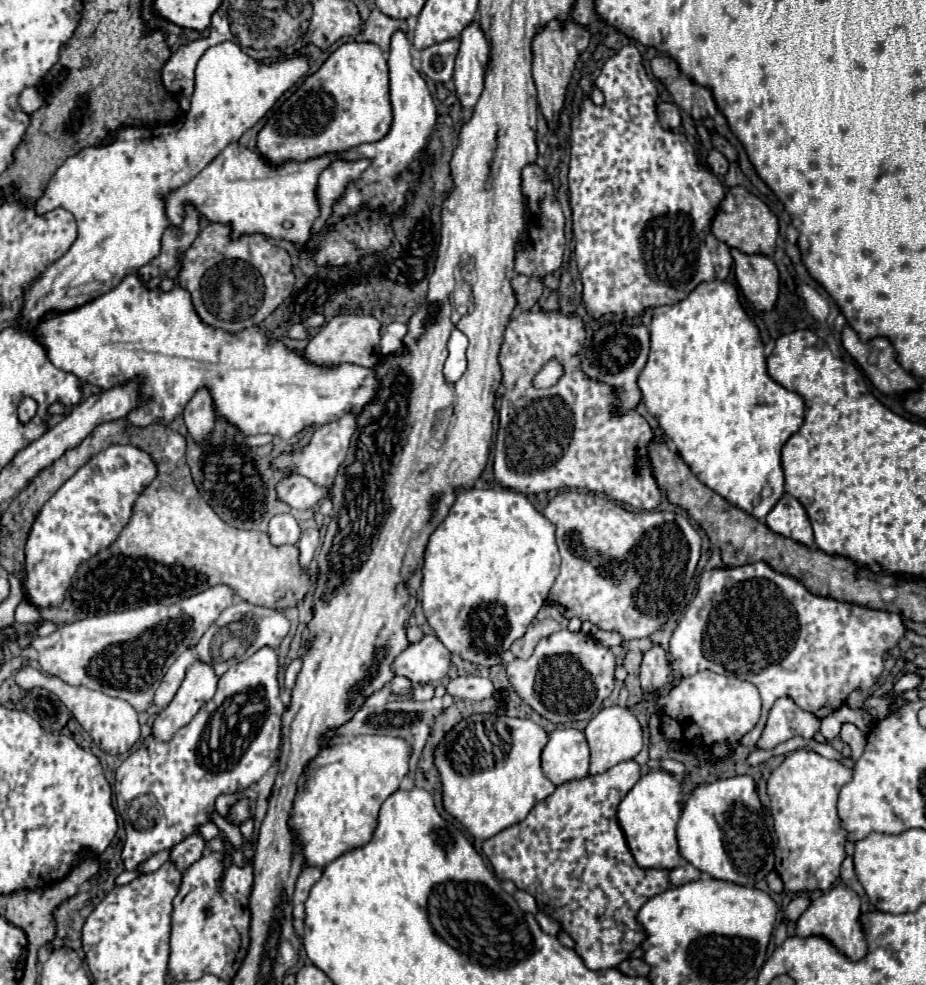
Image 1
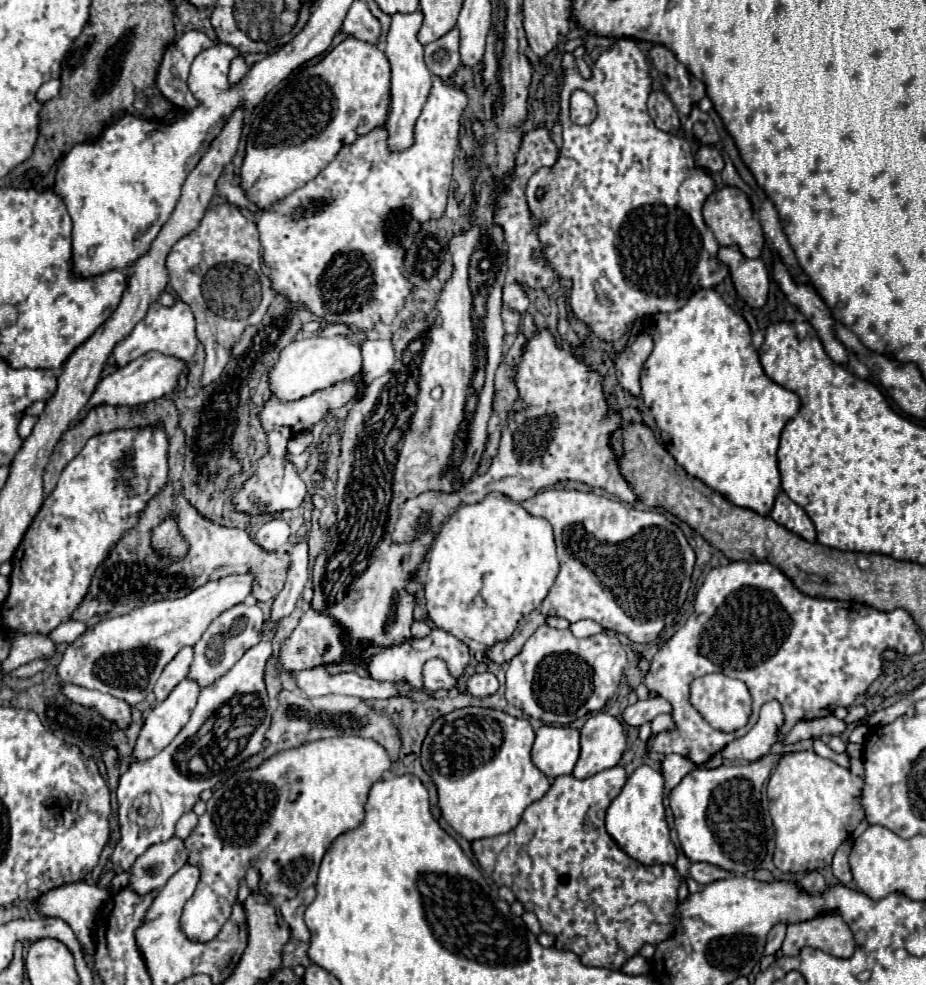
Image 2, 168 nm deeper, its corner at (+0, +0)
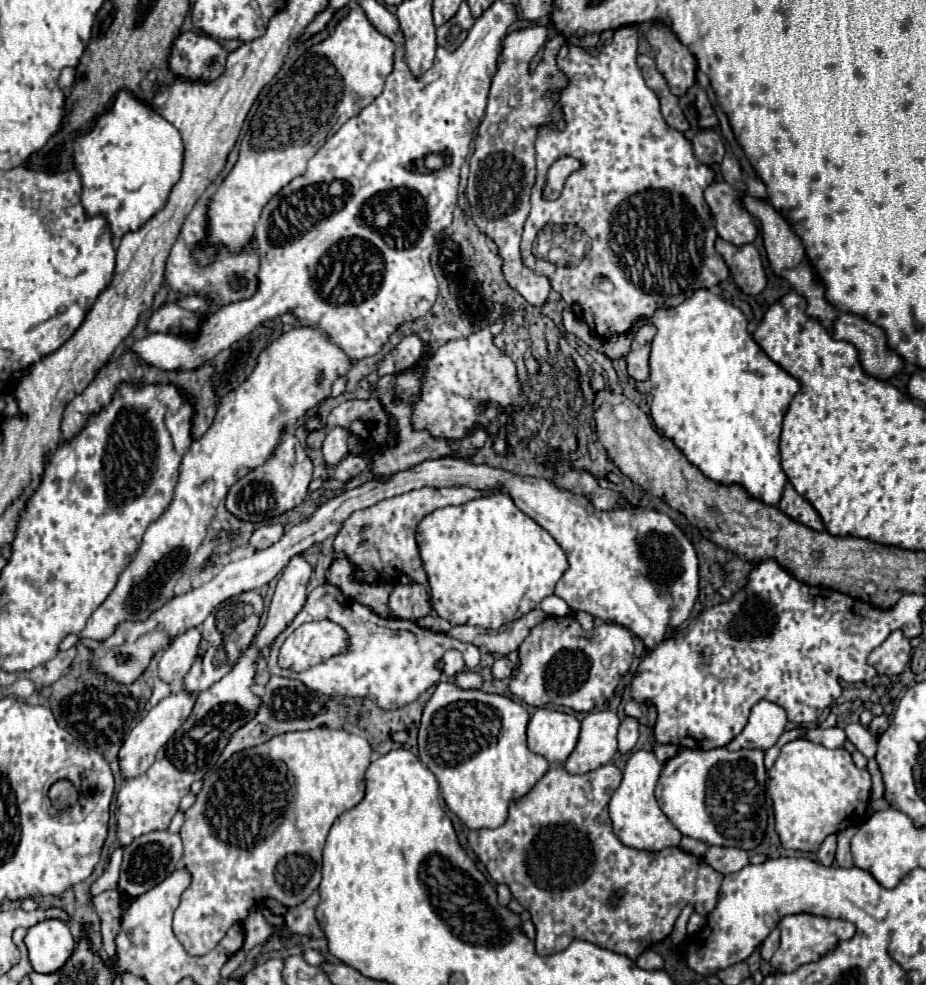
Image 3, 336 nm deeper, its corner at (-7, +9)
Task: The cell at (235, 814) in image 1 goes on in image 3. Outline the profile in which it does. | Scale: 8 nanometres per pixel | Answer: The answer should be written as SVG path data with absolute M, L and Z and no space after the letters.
M315 728L315 730L305 730L305 732L287 732L287 734L279 734L275 738L271 738L271 742L253 746L251 750L243 750L239 754L233 754L225 766L217 768L215 772L209 772L207 778L203 780L203 788L197 794L197 802L185 812L185 824L181 828L181 838L183 838L183 864L185 868L191 872L193 880L191 886L183 892L181 896L181 904L175 910L173 916L173 932L175 936L181 940L181 944L185 946L185 950L189 954L195 956L203 956L207 952L211 952L221 938L225 936L225 932L229 930L229 926L233 922L241 922L247 918L249 910L259 904L263 898L275 898L279 900L283 906L297 906L299 902L305 902L309 898L309 894L319 888L321 882L321 852L323 852L323 844L327 840L329 828L333 826L333 822L337 820L339 814L355 808L365 794L365 772L371 764L371 744L365 736L355 734L355 732L347 732L347 730L333 730L333 728Z

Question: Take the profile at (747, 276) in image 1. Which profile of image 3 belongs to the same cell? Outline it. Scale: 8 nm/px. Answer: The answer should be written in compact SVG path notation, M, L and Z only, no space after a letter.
M717 238L715 242L717 252L727 262L735 284L749 296L757 296L767 286L765 268L761 262L761 254L753 244L747 246L735 246L725 242L723 238Z

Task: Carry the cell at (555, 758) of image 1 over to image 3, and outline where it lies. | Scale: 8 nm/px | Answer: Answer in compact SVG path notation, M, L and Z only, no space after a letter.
M539 708L527 726L529 748L547 762L565 762L575 750L581 722L573 714Z

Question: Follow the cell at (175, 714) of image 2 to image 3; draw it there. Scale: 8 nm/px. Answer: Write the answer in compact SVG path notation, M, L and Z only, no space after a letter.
M185 688L177 694L169 694L167 698L163 698L157 706L153 706L147 716L131 730L131 734L127 736L127 740L123 742L121 750L119 750L119 764L121 764L121 774L123 778L133 778L143 774L153 762L155 762L155 754L157 750L175 734L175 730L181 728L181 724L189 718L191 710L195 706L195 698L193 694L189 694Z

